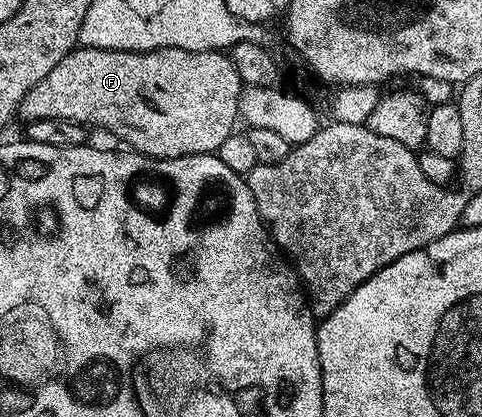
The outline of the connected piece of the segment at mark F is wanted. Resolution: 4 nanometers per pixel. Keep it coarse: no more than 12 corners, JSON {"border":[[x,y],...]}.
{"border":[[78,46],[25,122],[114,132],[157,160],[207,156],[239,120],[221,50]]}

